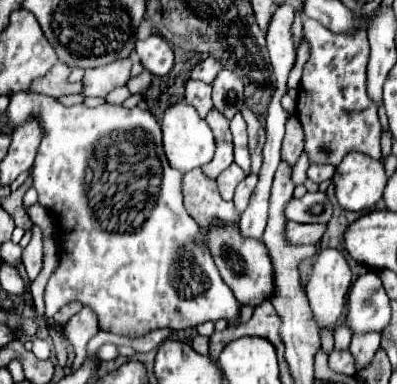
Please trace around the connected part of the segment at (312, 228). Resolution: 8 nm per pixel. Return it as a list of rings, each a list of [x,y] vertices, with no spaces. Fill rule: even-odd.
[[[288,221],[284,225],[284,237],[286,243],[290,245],[310,245],[314,241],[318,241],[326,231],[326,225],[302,225],[302,223],[294,223]]]

